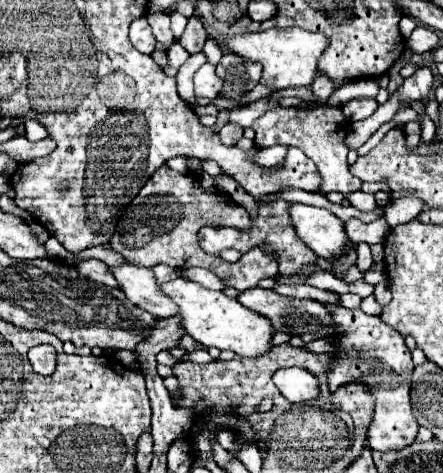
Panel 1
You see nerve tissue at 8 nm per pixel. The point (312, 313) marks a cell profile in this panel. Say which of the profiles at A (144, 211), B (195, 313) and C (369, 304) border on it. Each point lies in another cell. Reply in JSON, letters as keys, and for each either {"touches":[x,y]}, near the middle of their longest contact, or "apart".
{"A":{"touches":[249,288]},"B":{"touches":[257,313]},"C":"apart"}

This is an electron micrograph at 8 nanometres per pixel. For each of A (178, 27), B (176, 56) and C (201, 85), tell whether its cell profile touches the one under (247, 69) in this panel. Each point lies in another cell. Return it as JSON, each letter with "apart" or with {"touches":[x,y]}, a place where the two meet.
{"A":"apart","B":"apart","C":{"touches":[220,78]}}

